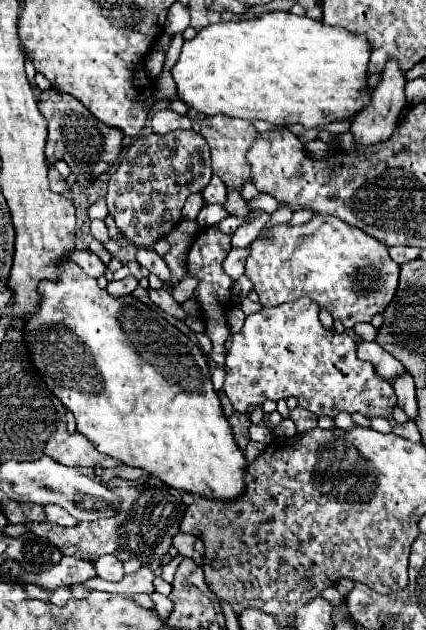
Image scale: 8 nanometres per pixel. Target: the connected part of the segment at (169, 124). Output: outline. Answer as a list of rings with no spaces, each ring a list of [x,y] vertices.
[[[163,109],[163,111],[157,111],[151,119],[151,127],[155,133],[163,135],[163,133],[169,133],[169,131],[175,131],[175,129],[191,129],[191,119],[189,117],[183,117],[183,115],[177,115],[175,111],[171,109]]]

